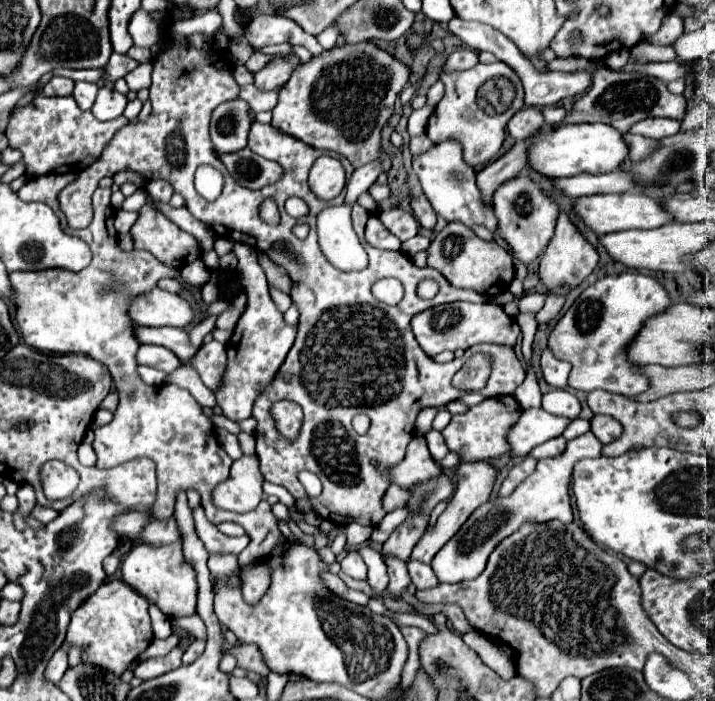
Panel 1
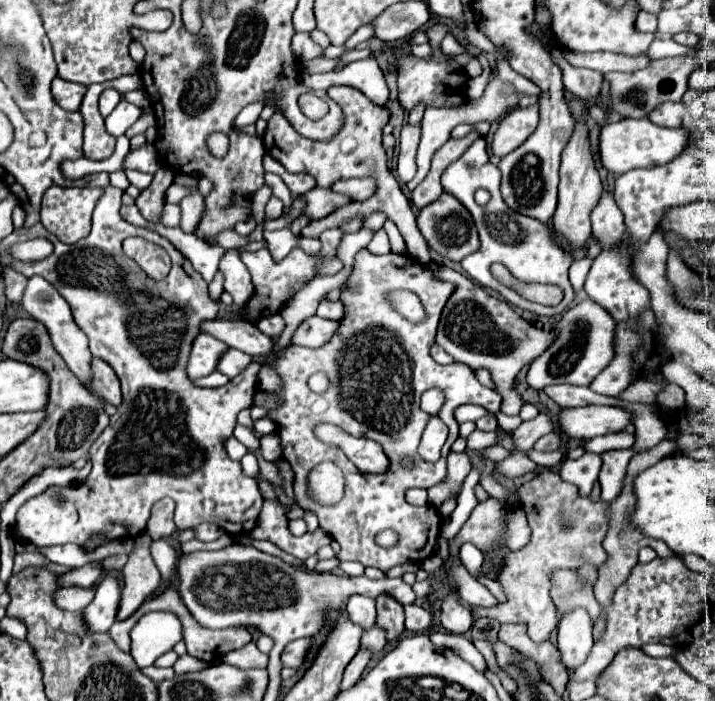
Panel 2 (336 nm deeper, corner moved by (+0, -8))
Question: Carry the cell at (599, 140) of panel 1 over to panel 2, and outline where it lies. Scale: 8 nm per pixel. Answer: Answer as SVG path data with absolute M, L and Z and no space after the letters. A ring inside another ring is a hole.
M623 118L601 128L599 156L603 168L607 168L613 174L625 174L633 168L667 164L669 160L681 154L681 148L685 148L687 142L689 142L689 132L685 128L661 128L655 126L649 118L641 118L641 120Z

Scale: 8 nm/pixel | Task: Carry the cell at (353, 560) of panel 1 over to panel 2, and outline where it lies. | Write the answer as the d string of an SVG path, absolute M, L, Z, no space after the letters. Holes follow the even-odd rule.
M353 594L347 602L347 612L353 622L361 624L363 630L375 622L375 600L363 594Z

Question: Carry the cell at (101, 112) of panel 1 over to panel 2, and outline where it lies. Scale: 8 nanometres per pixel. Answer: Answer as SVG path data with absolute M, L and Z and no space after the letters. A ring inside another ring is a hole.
M121 100L117 104L117 108L105 118L105 128L109 134L113 136L121 136L125 134L125 130L141 116L141 108L129 104L127 100Z

